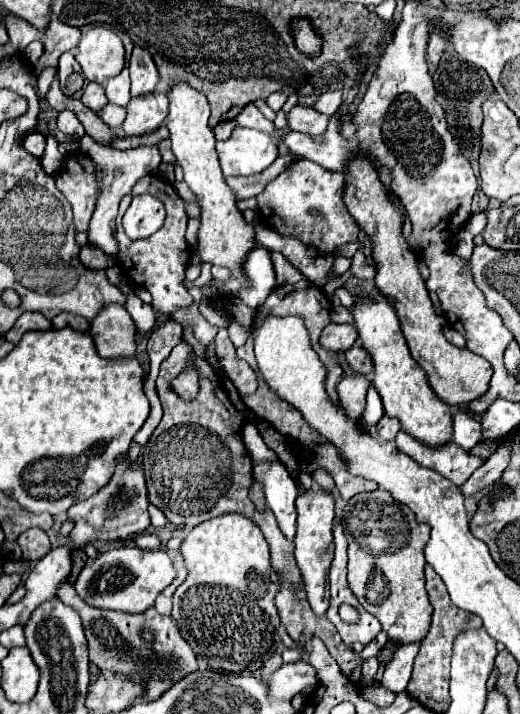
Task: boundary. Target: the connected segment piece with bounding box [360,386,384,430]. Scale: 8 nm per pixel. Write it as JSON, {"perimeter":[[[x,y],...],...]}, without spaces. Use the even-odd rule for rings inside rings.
{"perimeter":[[[374,386],[368,388],[368,402],[366,402],[366,410],[364,414],[360,416],[360,422],[366,426],[366,430],[370,430],[384,414],[384,408],[382,408],[382,400],[380,400],[380,394],[376,392]]]}

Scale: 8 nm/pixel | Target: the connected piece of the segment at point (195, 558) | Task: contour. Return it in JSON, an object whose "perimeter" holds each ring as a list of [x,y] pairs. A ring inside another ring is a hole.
{"perimeter":[[[224,514],[224,516],[218,516],[218,518],[212,518],[212,520],[206,520],[198,526],[194,526],[188,536],[184,538],[182,542],[182,548],[180,548],[182,556],[184,556],[184,566],[188,568],[188,578],[184,580],[184,584],[174,592],[174,610],[172,610],[172,618],[178,622],[178,630],[182,634],[182,638],[190,644],[190,648],[194,650],[194,654],[198,658],[204,658],[208,662],[208,666],[212,670],[218,670],[218,672],[228,672],[228,674],[254,674],[254,676],[262,676],[262,668],[264,668],[264,662],[274,654],[274,648],[276,648],[276,642],[278,642],[278,636],[276,636],[276,630],[280,626],[280,618],[278,618],[278,610],[276,610],[276,604],[274,604],[274,598],[276,598],[276,592],[278,592],[278,576],[274,572],[274,568],[270,566],[270,550],[268,550],[268,542],[264,538],[264,534],[260,532],[260,528],[250,520],[246,518],[244,514]]]}

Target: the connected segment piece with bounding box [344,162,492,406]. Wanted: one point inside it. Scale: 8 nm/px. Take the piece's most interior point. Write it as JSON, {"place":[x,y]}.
{"place":[457,375]}

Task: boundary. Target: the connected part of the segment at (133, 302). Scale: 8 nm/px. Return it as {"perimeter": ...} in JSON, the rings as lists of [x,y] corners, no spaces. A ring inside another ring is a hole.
{"perimeter":[[[126,292],[126,302],[124,308],[128,310],[128,314],[132,316],[136,330],[140,334],[148,334],[154,328],[154,312],[150,304],[144,304],[138,296],[134,296],[132,292]]]}

